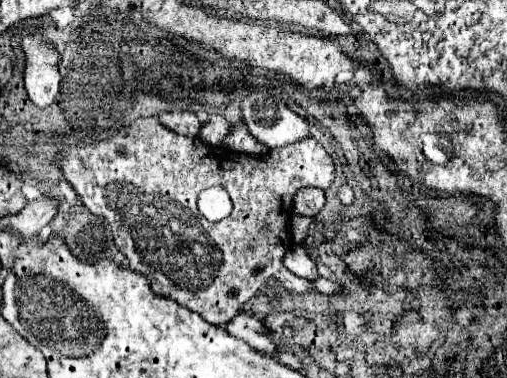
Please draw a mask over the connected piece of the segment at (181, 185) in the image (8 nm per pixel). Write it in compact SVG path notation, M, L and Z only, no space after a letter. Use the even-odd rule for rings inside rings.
M141 117L131 125L121 127L101 143L81 147L61 143L57 167L63 171L83 205L91 213L107 219L115 245L129 259L129 269L147 275L151 289L157 295L183 303L183 307L199 313L211 325L225 325L233 319L243 303L255 297L269 277L279 279L289 291L295 293L317 289L323 295L343 295L337 283L323 277L317 281L301 279L283 265L283 255L291 247L289 217L295 193L301 187L319 187L325 191L335 179L333 159L315 137L301 139L299 143L291 143L287 147L269 149L267 155L243 155L169 131L155 117ZM213 185L225 187L233 201L233 213L217 223L207 221L197 211L199 191Z

